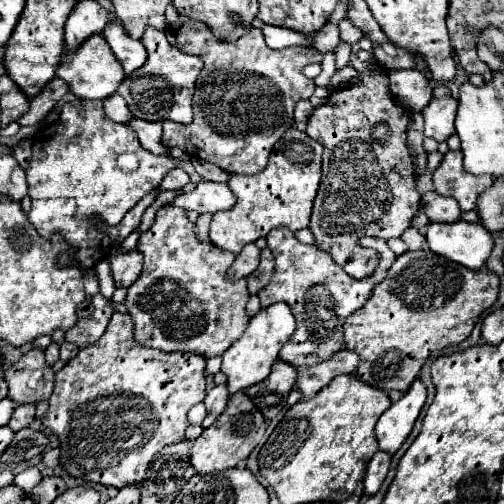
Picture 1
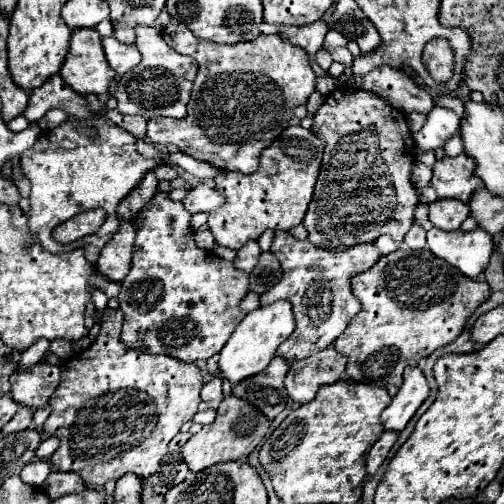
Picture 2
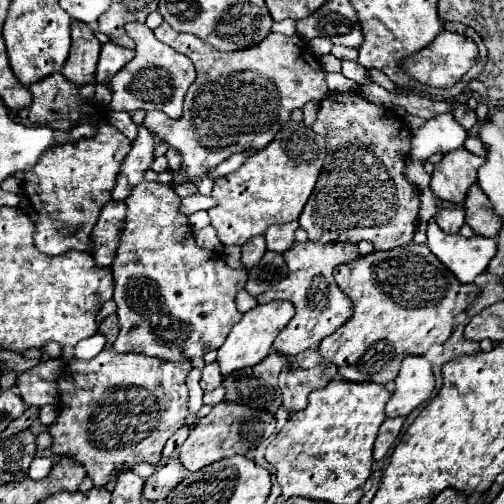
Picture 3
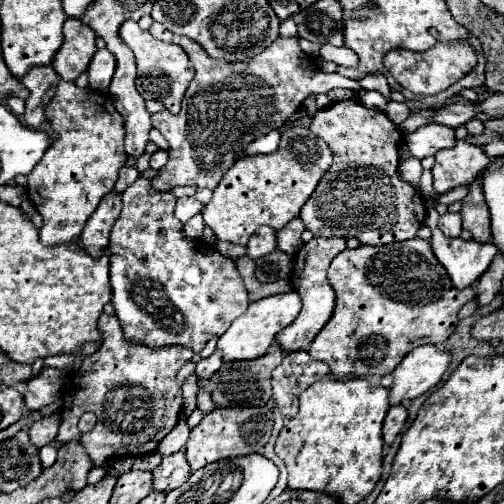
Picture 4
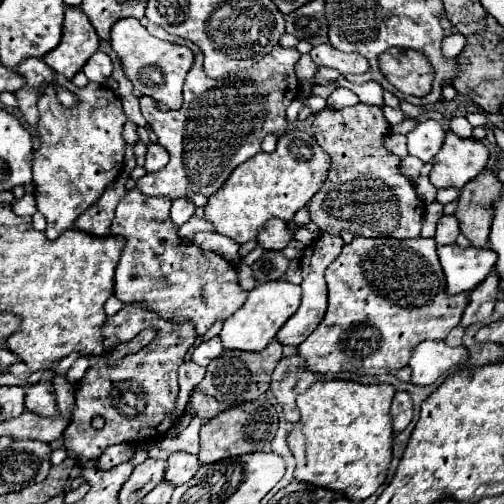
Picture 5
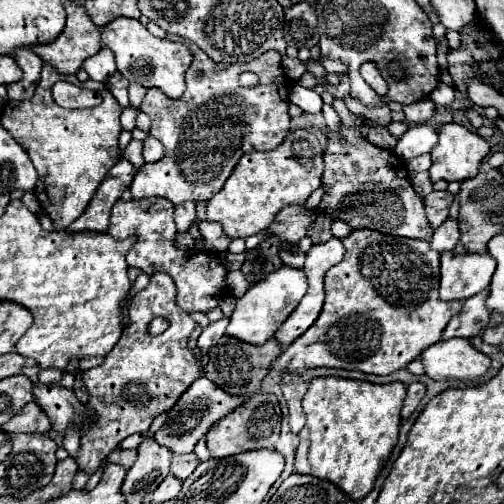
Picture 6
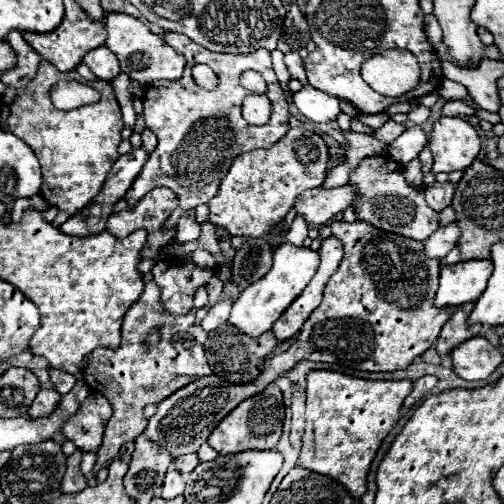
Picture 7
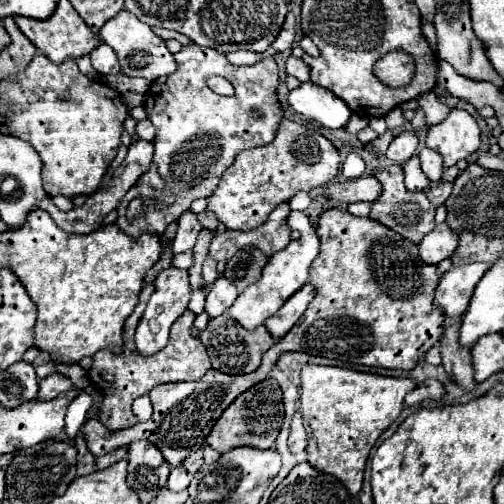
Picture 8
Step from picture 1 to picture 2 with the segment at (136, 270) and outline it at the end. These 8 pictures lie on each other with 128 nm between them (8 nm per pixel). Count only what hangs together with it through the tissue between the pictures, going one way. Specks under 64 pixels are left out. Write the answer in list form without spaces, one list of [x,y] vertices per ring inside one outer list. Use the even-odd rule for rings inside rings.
[[[120,222],[120,230],[104,246],[100,260],[96,264],[98,272],[112,282],[122,282],[128,270],[132,268],[132,250],[134,250],[136,230],[132,222]]]

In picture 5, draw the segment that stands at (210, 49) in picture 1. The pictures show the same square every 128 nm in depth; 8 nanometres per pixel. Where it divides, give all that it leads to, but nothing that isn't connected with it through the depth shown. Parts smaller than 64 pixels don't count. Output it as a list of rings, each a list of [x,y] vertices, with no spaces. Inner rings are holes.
[[[152,22],[148,24],[148,32],[160,40],[166,38],[172,44],[188,46],[194,52],[194,64],[186,76],[184,104],[180,110],[162,112],[156,108],[152,98],[140,98],[142,116],[154,128],[158,142],[168,150],[170,162],[162,170],[142,176],[136,186],[148,196],[168,196],[170,200],[188,196],[190,192],[212,196],[228,180],[236,166],[262,150],[260,142],[266,134],[284,134],[286,108],[300,92],[298,78],[294,74],[300,52],[296,48],[282,48],[278,44],[250,70],[240,70],[232,76],[214,80],[206,76],[202,68],[202,52],[196,44],[172,36]],[[338,76],[336,80],[336,86],[344,86],[352,92],[356,92],[360,96],[360,102],[364,104],[372,104],[372,106],[384,106],[384,100],[382,100],[382,86],[380,84],[374,84],[374,82],[364,82],[364,84],[352,84],[348,82],[344,76]]]

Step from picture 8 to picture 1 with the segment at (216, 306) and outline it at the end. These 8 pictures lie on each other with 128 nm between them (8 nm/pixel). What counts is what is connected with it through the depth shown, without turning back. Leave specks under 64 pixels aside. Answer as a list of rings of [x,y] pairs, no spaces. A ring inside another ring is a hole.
[[[226,384],[214,386],[214,388],[206,394],[204,406],[206,406],[206,410],[208,410],[208,418],[202,420],[202,426],[204,426],[204,428],[210,428],[210,426],[216,422],[216,418],[224,412],[224,408],[226,408],[226,404],[228,404],[228,398],[230,398],[230,394],[228,394]]]

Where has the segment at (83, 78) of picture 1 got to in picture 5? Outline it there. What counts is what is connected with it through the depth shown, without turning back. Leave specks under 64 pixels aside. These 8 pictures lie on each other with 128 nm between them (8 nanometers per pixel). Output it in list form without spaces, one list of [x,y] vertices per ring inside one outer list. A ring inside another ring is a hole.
[[[66,8],[64,30],[60,44],[48,52],[42,60],[68,80],[74,78],[86,64],[86,60],[98,50],[98,34],[80,8]]]

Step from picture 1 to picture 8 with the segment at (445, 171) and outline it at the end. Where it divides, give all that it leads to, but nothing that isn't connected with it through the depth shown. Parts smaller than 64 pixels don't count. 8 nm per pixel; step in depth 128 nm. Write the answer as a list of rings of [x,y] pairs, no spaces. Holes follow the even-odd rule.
[[[454,108],[440,124],[428,128],[426,146],[442,154],[444,166],[454,166],[478,150],[480,128],[466,110]]]

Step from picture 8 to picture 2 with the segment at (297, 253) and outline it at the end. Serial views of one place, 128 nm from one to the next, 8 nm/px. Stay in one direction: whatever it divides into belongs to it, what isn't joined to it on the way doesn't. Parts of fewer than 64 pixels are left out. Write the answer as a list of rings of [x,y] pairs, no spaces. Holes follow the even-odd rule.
[[[274,302],[270,306],[260,306],[252,310],[234,330],[232,338],[226,342],[226,346],[220,352],[220,372],[232,382],[238,384],[250,376],[260,374],[264,368],[268,368],[270,360],[276,356],[276,348],[294,332],[296,322],[292,314],[292,304],[288,302]]]

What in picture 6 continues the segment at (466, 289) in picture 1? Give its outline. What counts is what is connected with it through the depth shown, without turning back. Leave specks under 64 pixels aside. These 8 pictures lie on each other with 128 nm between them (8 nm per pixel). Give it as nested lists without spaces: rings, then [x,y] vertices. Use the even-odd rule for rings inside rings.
[[[354,230],[342,242],[346,254],[340,264],[326,272],[326,302],[320,318],[312,324],[312,328],[308,328],[308,332],[294,340],[284,354],[280,354],[272,370],[278,372],[280,368],[288,368],[290,372],[298,372],[308,368],[344,368],[380,376],[392,374],[406,368],[424,348],[438,342],[450,318],[460,312],[460,302],[450,302],[448,308],[448,302],[438,298],[440,254],[430,248],[428,240],[396,238],[374,230]]]

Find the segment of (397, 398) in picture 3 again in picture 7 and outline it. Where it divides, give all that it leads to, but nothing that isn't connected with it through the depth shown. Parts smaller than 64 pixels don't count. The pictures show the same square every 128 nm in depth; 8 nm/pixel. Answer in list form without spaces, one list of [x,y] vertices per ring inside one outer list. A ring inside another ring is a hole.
[[[482,336],[458,344],[450,352],[452,368],[462,380],[486,380],[500,364],[502,354]]]

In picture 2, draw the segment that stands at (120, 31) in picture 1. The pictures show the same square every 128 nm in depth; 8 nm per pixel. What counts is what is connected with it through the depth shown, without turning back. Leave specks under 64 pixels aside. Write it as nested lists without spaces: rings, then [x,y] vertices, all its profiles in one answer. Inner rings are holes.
[[[114,36],[104,38],[102,44],[104,44],[104,52],[106,52],[106,58],[108,58],[108,64],[116,70],[118,76],[122,76],[130,68],[138,66],[140,60],[142,60],[140,52],[138,52],[138,48],[134,44],[132,46],[122,44]]]

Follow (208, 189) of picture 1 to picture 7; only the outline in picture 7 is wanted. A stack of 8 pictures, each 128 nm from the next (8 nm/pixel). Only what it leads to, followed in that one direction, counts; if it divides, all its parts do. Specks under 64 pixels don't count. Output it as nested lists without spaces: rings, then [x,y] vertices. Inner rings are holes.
[[[184,214],[184,218],[178,222],[178,232],[176,232],[176,240],[180,244],[184,242],[190,242],[190,240],[196,240],[198,234],[200,234],[200,226],[196,224],[196,220],[192,218],[194,214]]]

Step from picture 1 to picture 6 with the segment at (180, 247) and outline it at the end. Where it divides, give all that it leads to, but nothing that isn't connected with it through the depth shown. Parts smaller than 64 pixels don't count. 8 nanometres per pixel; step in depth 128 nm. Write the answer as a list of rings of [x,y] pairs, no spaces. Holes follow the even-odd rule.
[[[142,198],[142,200],[118,200],[110,214],[110,236],[128,238],[134,236],[136,244],[128,250],[126,262],[132,268],[140,268],[146,274],[168,272],[174,278],[178,304],[186,312],[202,312],[206,314],[212,308],[218,308],[220,298],[228,294],[226,290],[226,266],[220,262],[216,254],[198,252],[198,250],[180,250],[176,248],[176,226],[172,220],[174,204],[160,198]]]

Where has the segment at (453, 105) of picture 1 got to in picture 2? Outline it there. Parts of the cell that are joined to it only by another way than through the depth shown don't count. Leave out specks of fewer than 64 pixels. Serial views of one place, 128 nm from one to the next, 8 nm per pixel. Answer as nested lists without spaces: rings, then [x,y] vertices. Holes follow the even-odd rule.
[[[436,106],[428,112],[428,120],[424,124],[424,128],[414,134],[414,142],[418,150],[436,150],[436,148],[444,148],[444,144],[458,134],[460,126],[460,116],[448,108]]]

